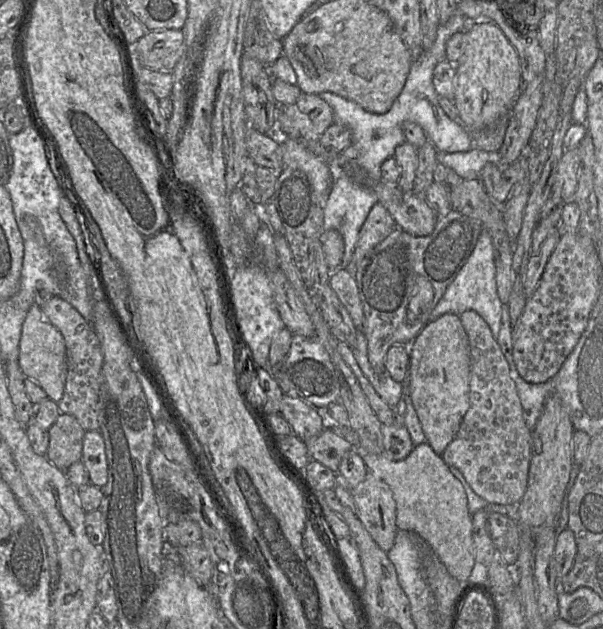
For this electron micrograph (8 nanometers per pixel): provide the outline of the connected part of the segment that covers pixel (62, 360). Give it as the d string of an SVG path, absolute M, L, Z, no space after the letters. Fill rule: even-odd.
M32 304L22 324L18 365L25 378L37 382L47 397L58 403L64 393L67 363L66 347L60 331L42 314L40 307Z

